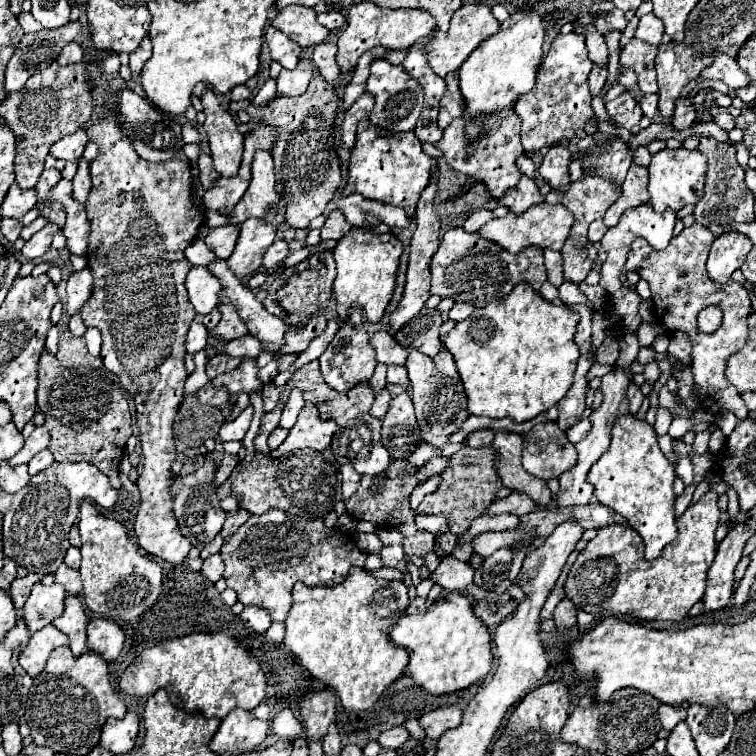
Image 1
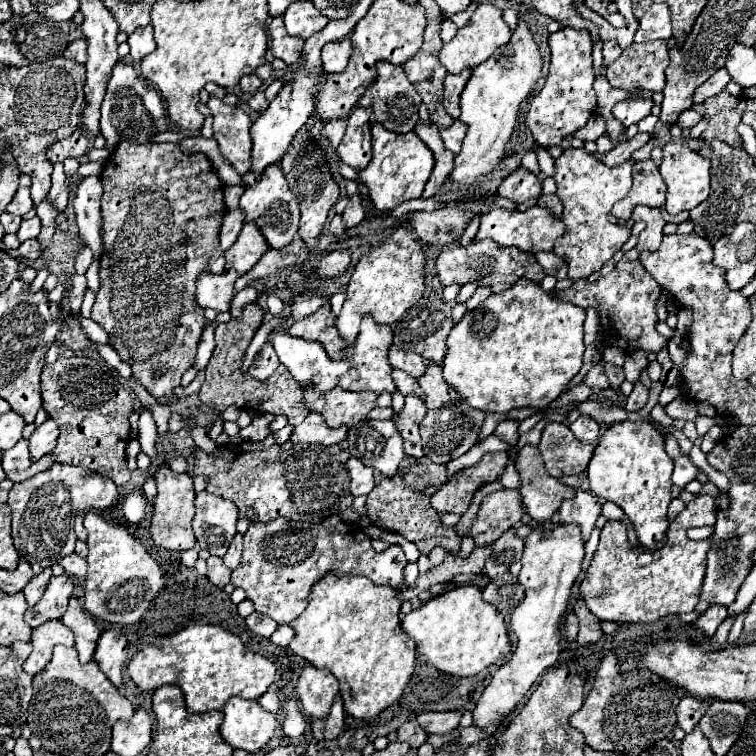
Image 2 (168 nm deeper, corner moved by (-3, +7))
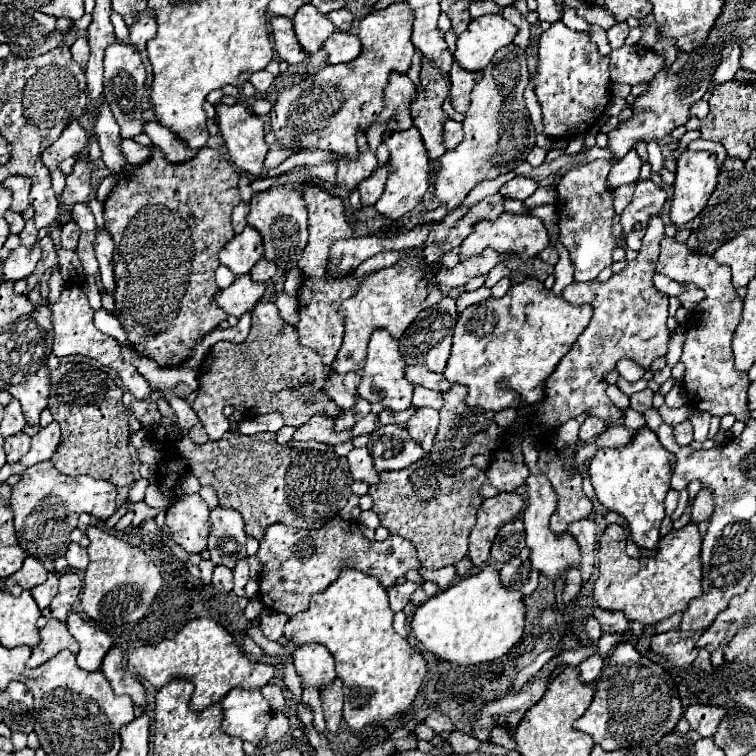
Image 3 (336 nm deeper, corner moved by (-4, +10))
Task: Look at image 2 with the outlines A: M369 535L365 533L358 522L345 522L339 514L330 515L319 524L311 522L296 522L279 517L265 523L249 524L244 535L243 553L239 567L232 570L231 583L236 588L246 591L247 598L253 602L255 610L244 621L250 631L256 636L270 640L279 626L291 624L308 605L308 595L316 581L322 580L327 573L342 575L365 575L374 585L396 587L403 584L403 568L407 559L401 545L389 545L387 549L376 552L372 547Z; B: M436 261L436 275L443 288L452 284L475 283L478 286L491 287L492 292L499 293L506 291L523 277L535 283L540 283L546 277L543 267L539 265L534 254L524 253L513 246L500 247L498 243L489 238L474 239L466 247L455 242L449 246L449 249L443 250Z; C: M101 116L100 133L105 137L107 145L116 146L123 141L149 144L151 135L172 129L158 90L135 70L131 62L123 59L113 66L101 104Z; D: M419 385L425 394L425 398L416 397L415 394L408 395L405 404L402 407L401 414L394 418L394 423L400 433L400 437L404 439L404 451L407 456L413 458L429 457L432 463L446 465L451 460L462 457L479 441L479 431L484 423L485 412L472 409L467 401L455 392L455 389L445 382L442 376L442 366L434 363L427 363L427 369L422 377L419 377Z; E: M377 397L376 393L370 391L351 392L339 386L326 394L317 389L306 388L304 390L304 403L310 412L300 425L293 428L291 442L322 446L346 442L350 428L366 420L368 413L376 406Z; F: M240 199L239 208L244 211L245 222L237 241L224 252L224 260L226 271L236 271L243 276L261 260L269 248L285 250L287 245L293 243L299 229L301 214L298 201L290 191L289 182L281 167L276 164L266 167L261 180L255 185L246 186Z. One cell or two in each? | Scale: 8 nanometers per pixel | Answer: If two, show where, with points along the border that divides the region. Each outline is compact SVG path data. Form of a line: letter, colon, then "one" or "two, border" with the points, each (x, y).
A: two, border (256, 609), (258, 612), (270, 616), (279, 625)
B: one
C: one
D: two, border (423, 399), (426, 412), (419, 423), (419, 436), (424, 455)
E: two, border (310, 411), (314, 410), (317, 412), (331, 428), (342, 425), (349, 428)
F: two, border (245, 222), (251, 222), (259, 230), (270, 247)

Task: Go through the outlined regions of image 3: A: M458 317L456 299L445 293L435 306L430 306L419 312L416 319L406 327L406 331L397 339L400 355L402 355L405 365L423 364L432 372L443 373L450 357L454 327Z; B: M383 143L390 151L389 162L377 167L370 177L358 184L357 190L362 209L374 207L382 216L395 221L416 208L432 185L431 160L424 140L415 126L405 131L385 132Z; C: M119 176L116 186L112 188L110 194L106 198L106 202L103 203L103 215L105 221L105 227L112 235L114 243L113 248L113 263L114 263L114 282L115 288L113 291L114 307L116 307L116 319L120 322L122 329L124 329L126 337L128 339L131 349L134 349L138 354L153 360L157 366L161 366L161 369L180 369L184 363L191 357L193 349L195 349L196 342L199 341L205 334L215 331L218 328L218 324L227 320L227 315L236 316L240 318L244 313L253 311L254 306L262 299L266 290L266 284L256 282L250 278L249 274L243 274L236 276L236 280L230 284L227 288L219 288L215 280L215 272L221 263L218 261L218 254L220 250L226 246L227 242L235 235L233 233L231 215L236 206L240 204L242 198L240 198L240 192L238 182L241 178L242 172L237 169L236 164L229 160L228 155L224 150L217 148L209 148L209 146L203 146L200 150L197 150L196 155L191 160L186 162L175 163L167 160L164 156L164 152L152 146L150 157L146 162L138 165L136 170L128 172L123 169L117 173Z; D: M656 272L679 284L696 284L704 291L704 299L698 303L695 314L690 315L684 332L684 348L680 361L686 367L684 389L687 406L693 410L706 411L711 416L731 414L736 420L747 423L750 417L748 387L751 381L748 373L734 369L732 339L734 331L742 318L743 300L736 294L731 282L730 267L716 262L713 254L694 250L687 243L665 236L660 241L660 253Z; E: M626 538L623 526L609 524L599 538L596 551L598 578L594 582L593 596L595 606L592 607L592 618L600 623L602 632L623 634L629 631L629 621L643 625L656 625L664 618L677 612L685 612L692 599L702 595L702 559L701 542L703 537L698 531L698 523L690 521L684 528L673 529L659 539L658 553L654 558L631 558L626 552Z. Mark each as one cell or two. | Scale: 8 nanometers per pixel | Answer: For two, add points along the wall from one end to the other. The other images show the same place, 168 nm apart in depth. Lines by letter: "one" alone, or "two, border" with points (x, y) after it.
A: one
B: two, border (388, 162), (385, 186), (373, 206)
C: two, border (219, 288), (212, 295), (212, 300), (227, 314)
D: one
E: two, border (595, 606), (609, 610), (618, 610), (628, 621)

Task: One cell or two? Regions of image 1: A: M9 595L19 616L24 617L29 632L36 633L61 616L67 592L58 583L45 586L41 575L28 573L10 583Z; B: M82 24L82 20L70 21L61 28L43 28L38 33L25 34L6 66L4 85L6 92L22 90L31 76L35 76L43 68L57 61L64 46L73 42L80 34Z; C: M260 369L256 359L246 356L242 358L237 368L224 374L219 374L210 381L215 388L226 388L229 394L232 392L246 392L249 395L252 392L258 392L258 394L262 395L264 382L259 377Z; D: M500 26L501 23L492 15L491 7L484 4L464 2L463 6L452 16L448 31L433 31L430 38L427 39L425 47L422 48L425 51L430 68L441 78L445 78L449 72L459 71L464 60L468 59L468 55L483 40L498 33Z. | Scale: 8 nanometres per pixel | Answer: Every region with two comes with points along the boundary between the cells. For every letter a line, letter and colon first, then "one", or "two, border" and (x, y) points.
A: two, border (40, 581), (29, 591), (27, 599), (19, 612)
B: one
C: one
D: one

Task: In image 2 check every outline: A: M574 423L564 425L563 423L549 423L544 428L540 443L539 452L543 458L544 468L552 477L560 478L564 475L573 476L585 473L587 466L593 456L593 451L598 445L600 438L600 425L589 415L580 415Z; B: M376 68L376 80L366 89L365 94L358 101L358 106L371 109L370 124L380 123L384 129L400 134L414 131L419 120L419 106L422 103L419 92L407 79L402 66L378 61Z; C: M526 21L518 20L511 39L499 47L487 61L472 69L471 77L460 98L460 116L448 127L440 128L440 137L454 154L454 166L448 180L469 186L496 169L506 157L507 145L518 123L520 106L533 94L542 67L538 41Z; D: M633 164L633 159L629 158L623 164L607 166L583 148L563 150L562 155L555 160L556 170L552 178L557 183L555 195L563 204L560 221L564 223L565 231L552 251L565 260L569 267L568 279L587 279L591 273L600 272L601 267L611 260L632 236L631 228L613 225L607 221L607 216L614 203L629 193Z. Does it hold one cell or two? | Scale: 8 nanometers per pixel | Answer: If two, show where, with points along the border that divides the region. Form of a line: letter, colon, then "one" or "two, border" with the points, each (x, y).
A: two, border (568, 425), (568, 428), (579, 440), (583, 442), (597, 440)
B: one
C: two, border (458, 117), (465, 128), (465, 135), (459, 152), (454, 155)
D: one

